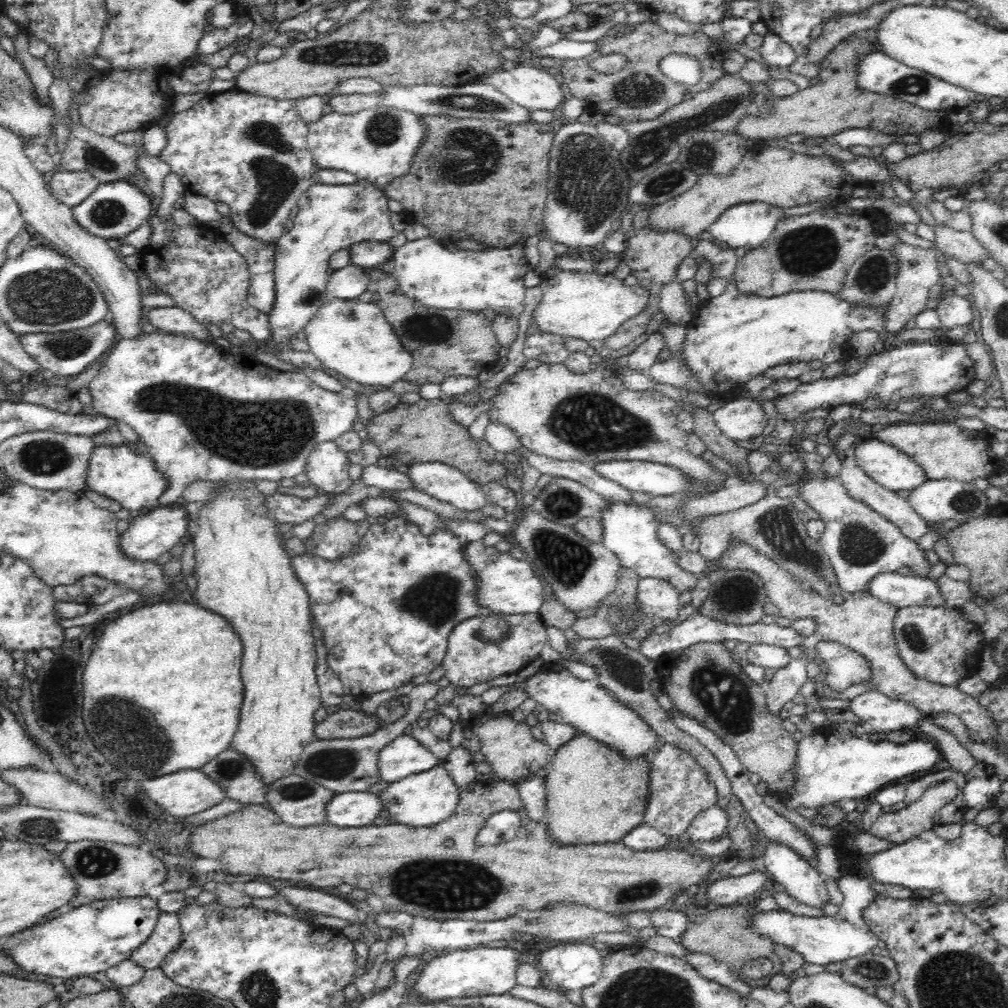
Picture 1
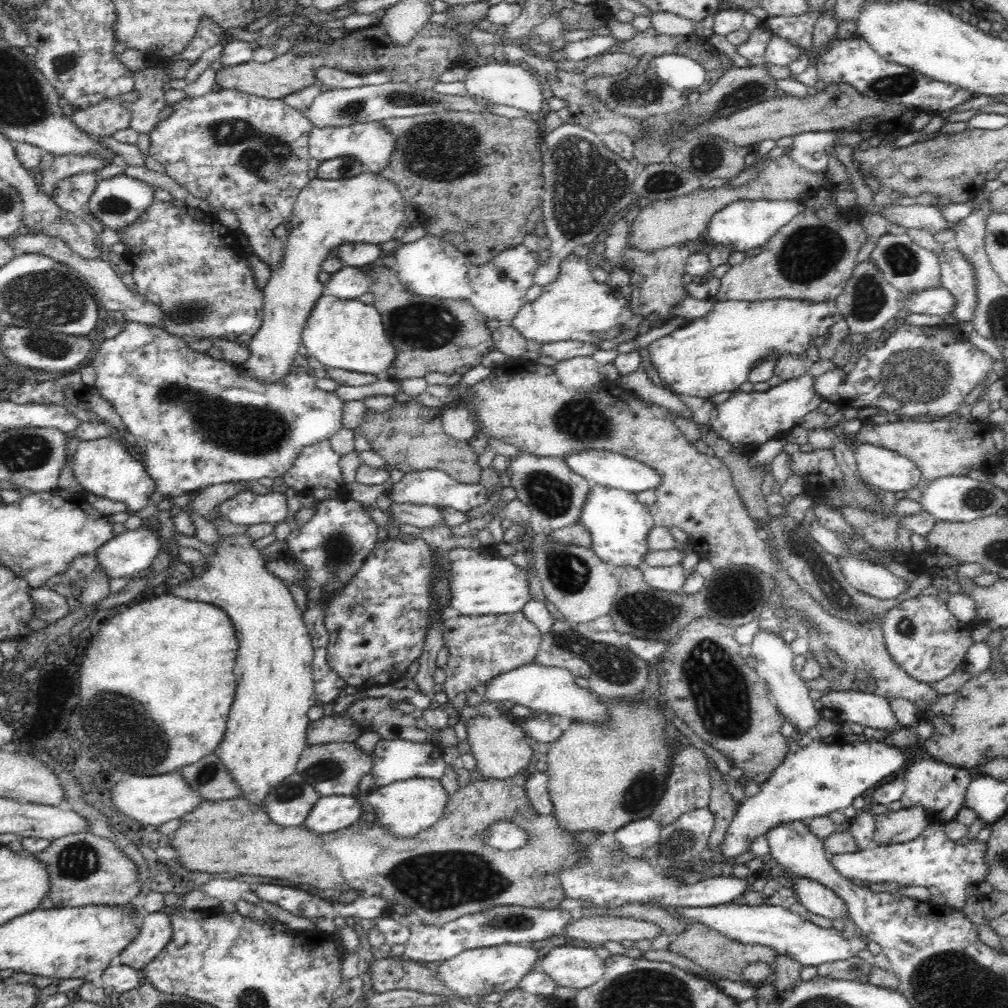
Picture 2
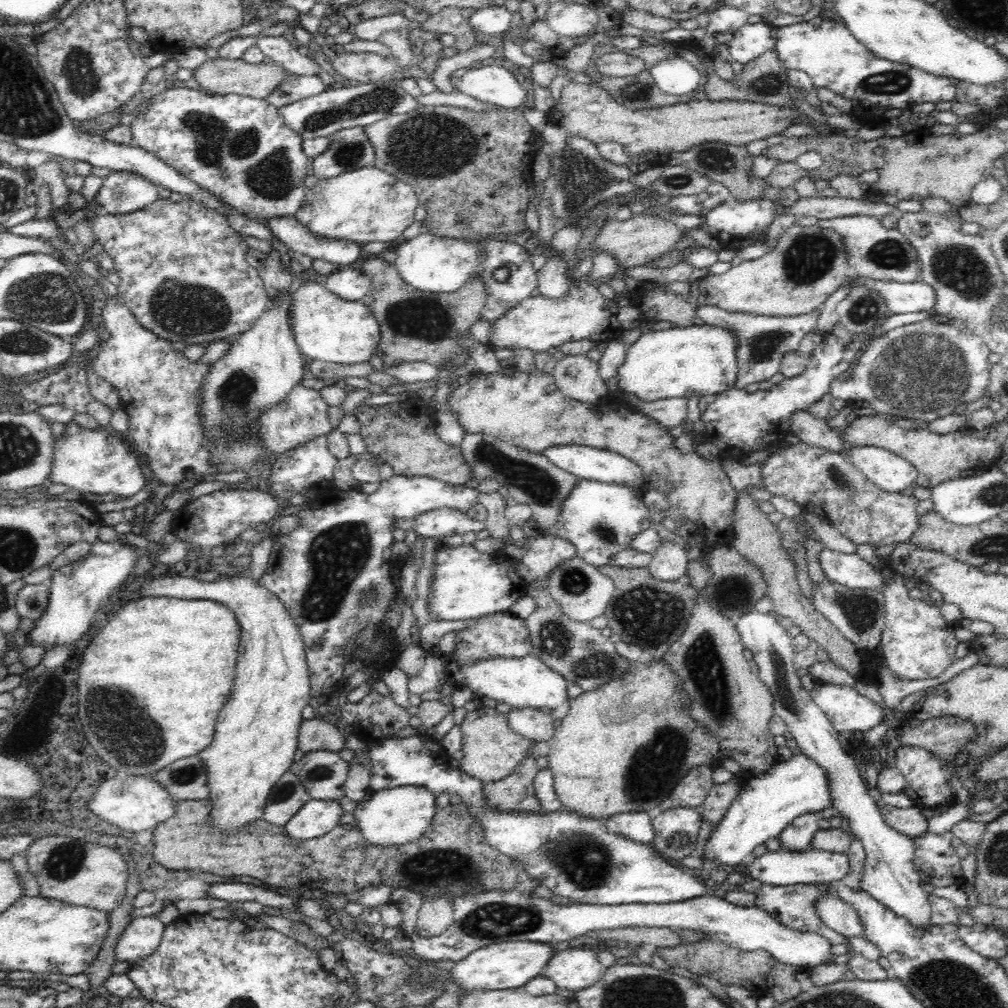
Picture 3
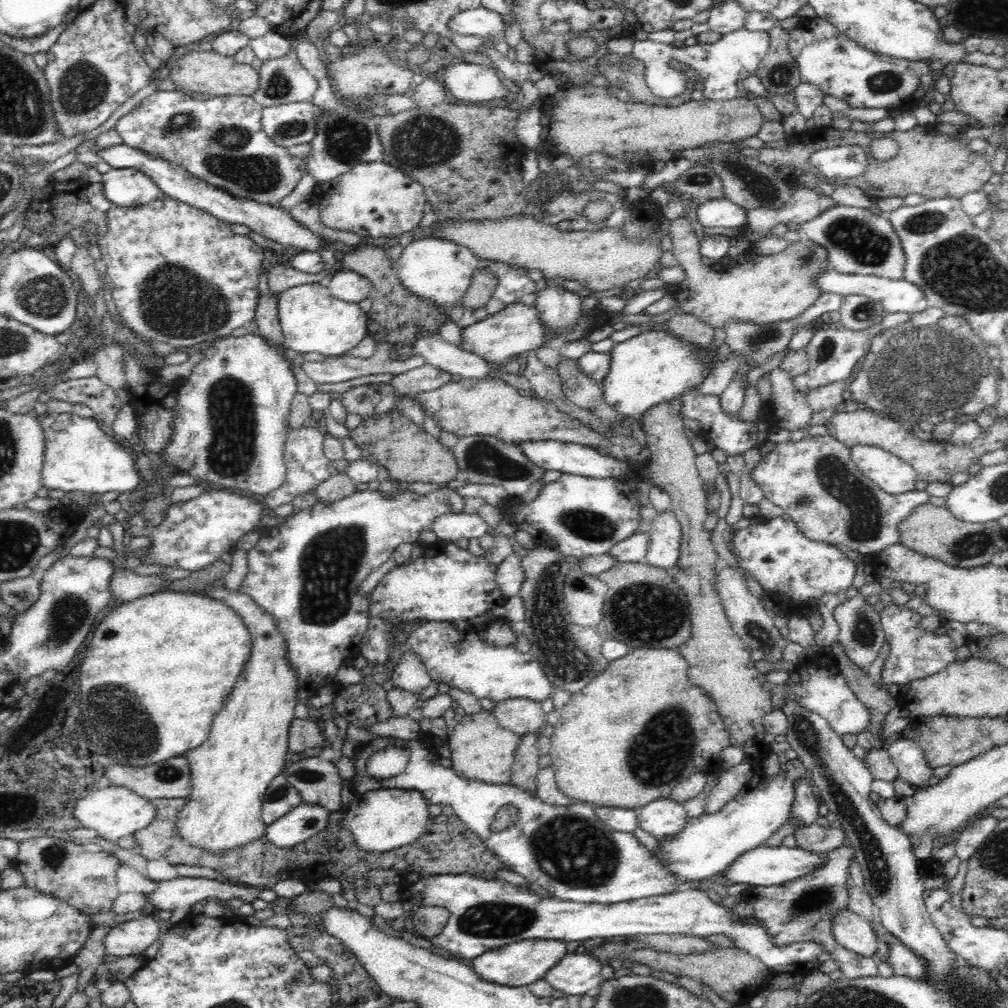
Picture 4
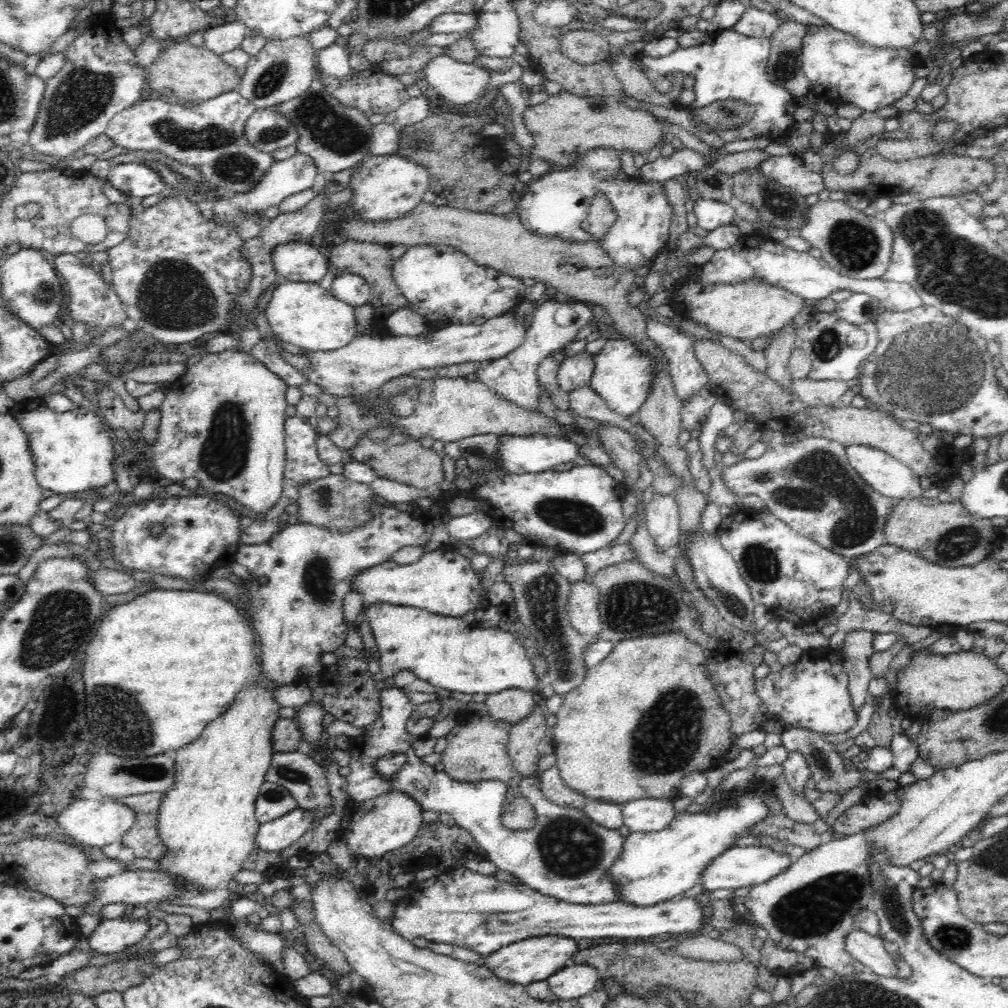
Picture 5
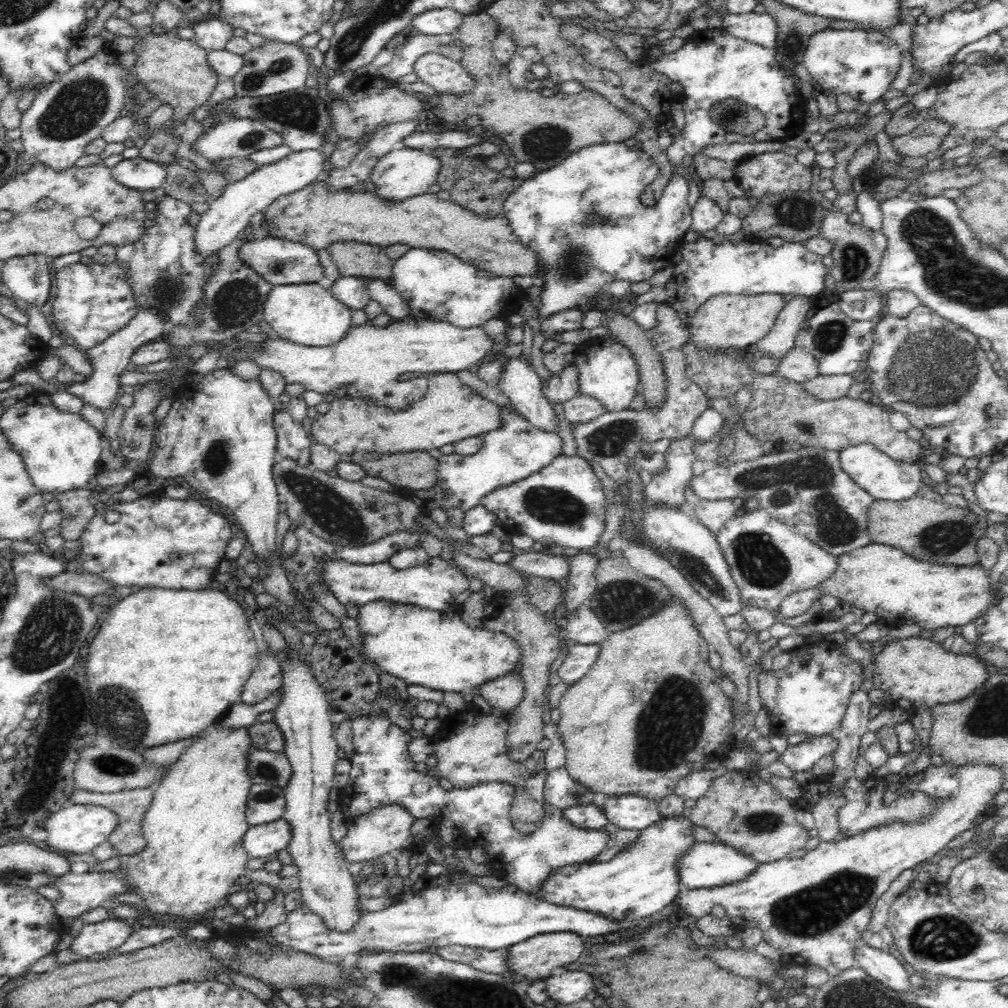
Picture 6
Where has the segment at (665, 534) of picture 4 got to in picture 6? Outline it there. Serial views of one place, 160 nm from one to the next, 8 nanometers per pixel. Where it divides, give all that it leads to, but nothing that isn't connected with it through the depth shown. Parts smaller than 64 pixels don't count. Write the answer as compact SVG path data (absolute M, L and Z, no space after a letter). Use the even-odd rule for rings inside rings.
M693 435L686 438L672 440L670 446L665 452L666 470L662 470L660 474L653 476L645 487L646 500L653 506L670 506L671 508L680 508L685 502L685 489L693 478L693 464L698 461L693 447L697 444L697 440Z

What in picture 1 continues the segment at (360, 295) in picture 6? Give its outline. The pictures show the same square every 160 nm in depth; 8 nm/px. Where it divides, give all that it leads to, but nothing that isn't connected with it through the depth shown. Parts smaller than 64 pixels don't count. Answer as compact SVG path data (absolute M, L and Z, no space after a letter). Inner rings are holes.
M348 265L334 271L327 282L327 295L332 299L354 300L366 292L370 277L362 267Z

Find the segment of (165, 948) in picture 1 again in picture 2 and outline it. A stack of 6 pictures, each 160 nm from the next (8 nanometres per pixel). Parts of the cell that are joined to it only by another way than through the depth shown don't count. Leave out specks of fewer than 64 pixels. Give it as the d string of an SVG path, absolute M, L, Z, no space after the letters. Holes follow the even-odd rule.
M169 911L145 914L140 932L136 934L134 942L130 942L117 963L131 966L142 972L144 966L152 962L155 957L164 951L174 934L170 923Z

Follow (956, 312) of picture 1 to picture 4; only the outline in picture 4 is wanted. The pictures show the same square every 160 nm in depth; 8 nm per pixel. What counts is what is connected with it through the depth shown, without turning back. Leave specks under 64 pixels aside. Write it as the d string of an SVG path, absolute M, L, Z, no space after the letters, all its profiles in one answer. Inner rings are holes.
M830 268L830 270L826 269L823 273L820 273L813 283L822 293L832 292L832 294L840 294L842 297L857 294L867 296L871 300L877 300L882 303L886 313L908 313L913 315L930 308L922 289L916 284L906 282L904 279L890 280L879 276L842 274Z

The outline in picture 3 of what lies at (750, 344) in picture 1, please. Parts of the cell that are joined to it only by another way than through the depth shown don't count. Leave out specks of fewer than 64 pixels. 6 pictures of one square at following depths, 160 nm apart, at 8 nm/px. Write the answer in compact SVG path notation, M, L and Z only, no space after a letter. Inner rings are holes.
M711 324L672 327L664 330L646 330L636 342L627 348L625 361L618 367L617 377L620 391L634 394L644 402L664 400L664 398L682 398L699 394L703 398L720 394L734 386L737 377L735 357L736 338L727 328L718 328Z

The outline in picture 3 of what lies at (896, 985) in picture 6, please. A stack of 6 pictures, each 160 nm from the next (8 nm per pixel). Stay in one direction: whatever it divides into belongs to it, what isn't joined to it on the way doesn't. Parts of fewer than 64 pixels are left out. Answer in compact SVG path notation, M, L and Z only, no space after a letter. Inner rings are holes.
M826 894L816 902L817 914L824 925L841 937L865 938L865 931L856 909L842 898Z

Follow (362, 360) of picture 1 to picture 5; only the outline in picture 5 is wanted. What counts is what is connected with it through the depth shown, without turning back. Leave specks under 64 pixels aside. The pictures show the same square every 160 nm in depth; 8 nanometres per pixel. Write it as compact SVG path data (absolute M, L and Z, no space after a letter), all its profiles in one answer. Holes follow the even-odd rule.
M278 280L265 309L268 324L282 340L306 351L338 350L350 344L363 329L355 319L354 306L332 296L332 293L314 282Z

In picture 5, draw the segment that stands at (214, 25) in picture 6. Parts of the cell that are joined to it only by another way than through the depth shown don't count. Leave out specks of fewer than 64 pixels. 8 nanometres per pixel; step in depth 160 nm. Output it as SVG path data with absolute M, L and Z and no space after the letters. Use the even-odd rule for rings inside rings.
M240 21L228 24L221 22L216 28L204 31L203 47L219 55L232 52L240 48L242 40L246 38L246 32L248 30Z

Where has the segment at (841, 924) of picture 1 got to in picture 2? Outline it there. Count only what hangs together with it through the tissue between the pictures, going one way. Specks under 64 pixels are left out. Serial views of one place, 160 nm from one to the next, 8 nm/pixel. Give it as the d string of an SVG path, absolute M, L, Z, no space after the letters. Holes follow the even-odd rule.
M723 904L718 906L675 907L670 910L690 919L693 923L702 923L736 942L748 945L770 946L779 956L788 956L803 966L820 966L826 962L847 960L856 956L860 950L866 950L868 938L858 933L850 940L842 937L842 932L823 930L798 914L785 910L781 906L760 906L741 904Z

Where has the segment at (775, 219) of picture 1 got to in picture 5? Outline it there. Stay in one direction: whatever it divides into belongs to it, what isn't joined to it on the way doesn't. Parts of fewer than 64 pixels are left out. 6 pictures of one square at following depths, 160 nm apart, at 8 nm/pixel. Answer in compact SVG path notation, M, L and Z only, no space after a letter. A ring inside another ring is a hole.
M700 197L695 200L693 212L697 218L697 226L708 232L719 226L736 222L734 207L731 203L726 204Z

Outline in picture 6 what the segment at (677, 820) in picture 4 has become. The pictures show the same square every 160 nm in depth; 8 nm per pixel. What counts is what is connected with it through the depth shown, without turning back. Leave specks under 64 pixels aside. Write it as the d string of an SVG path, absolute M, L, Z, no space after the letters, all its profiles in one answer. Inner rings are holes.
M625 794L607 797L603 811L610 824L626 830L644 830L662 820L657 801Z

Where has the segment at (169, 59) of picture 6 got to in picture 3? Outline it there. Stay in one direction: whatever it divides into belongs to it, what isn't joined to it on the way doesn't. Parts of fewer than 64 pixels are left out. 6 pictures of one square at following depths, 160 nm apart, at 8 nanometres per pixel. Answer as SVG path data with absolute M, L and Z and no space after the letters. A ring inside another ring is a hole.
M206 58L206 60L193 70L193 79L198 82L201 90L209 95L240 94L256 99L267 99L284 80L288 74L279 64L268 62L249 63L242 59L230 60L227 58Z

